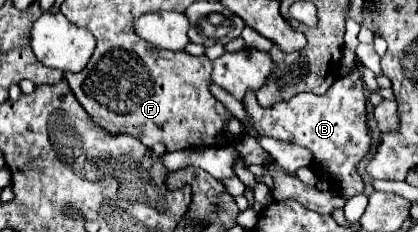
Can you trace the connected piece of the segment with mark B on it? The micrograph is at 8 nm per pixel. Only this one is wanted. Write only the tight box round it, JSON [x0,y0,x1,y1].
[244,71,372,201]

